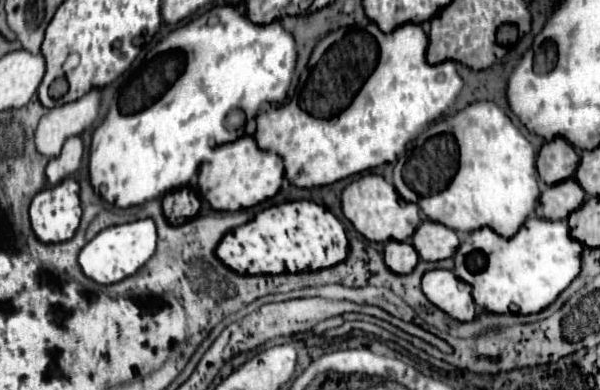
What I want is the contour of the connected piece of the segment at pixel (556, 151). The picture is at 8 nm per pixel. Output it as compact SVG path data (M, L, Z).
M563 138L545 142L537 156L537 172L545 184L557 184L573 176L579 156Z

